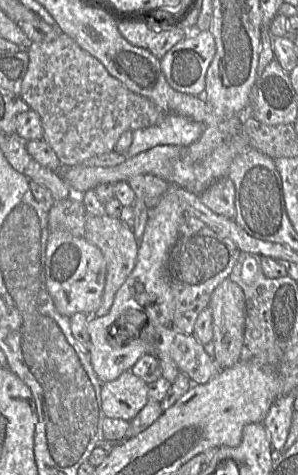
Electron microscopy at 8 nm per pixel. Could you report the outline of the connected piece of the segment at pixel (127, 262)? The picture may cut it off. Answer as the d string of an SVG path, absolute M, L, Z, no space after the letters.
M87 213L85 234L83 237L101 250L105 260L106 279L102 295L102 303L95 314L89 315L90 317L103 316L109 312L117 290L125 282L126 278L135 266L139 239L135 236L133 230L120 218L113 218L107 214L94 216L87 215Z

